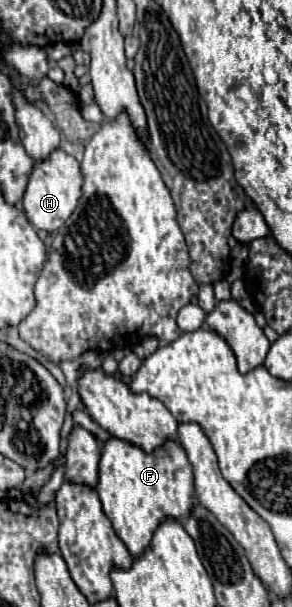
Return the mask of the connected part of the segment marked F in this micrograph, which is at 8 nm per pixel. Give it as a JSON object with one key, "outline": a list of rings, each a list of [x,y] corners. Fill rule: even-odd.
{"outline":[[[111,438],[101,448],[99,484],[97,494],[103,502],[103,512],[113,524],[115,534],[127,546],[133,558],[141,558],[151,544],[153,532],[165,520],[185,520],[195,508],[195,484],[191,464],[181,450],[167,452],[165,448],[181,448],[175,442],[167,442],[163,448],[145,454],[141,448]]]}

